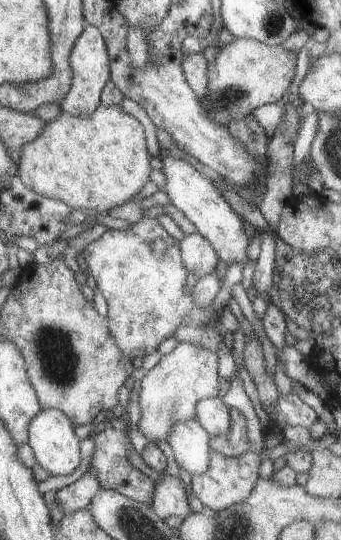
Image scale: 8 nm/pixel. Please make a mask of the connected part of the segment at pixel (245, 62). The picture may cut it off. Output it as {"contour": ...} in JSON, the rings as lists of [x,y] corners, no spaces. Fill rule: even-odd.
{"contour":[[[233,38],[231,43],[221,44],[211,62],[206,62],[207,95],[200,102],[201,107],[216,124],[228,127],[232,120],[243,118],[263,104],[285,99],[294,74],[296,54],[287,51],[282,44],[268,46],[249,38]]]}

